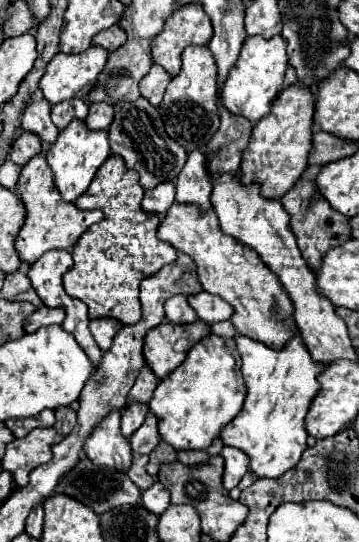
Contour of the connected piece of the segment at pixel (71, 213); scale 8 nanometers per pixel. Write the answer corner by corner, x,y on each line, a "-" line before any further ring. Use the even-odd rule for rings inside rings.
36,155
24,165
16,191
22,197
28,211
26,221
16,237
16,249
20,253
20,259
26,263
36,261
44,251
50,249
70,249
90,225
104,219
102,211
82,211
74,203
62,199
62,195
56,191
52,171
44,155

